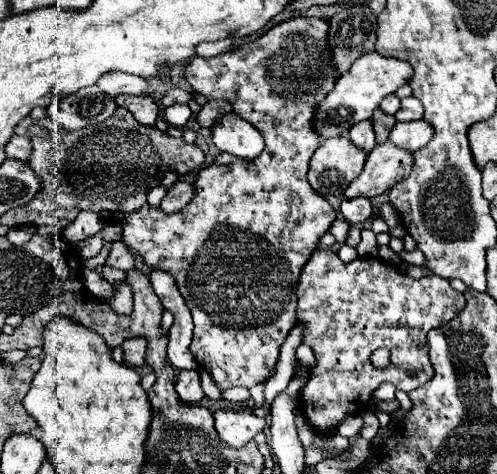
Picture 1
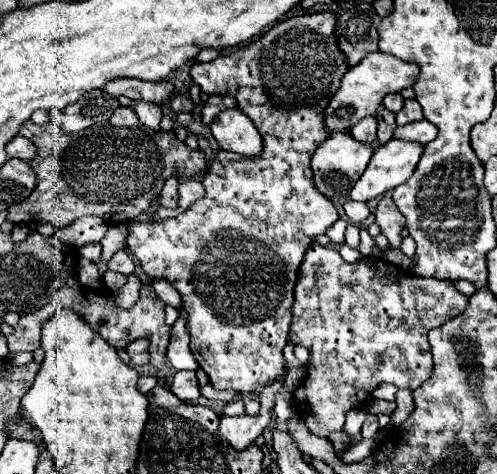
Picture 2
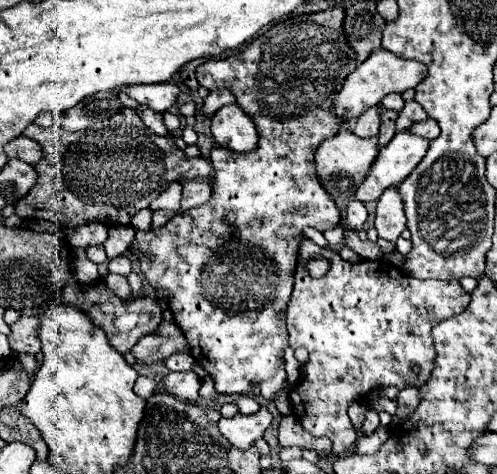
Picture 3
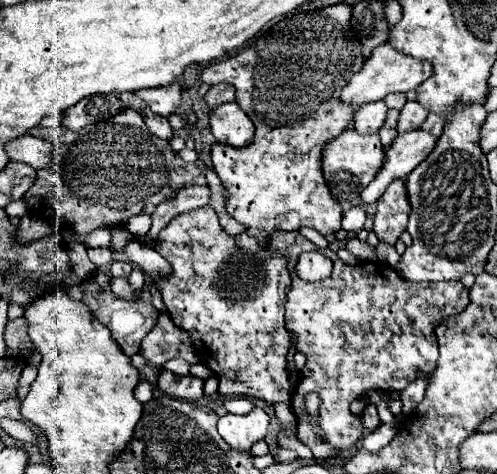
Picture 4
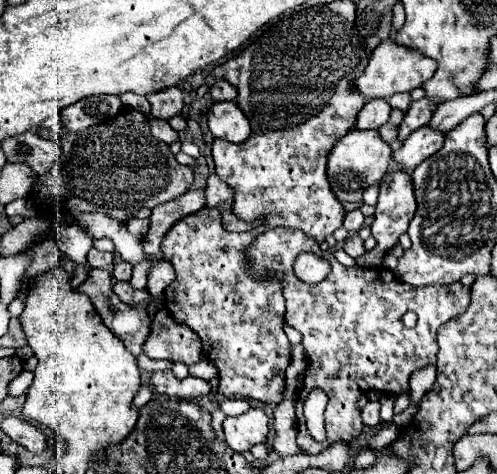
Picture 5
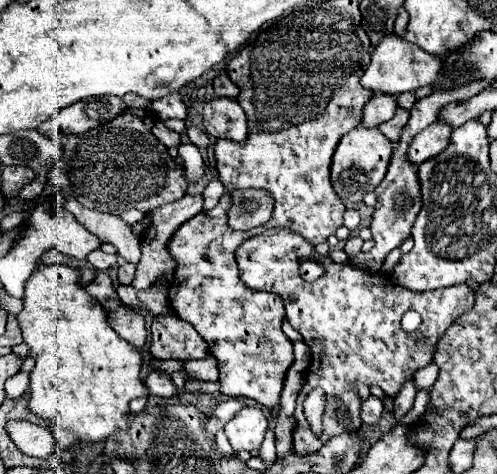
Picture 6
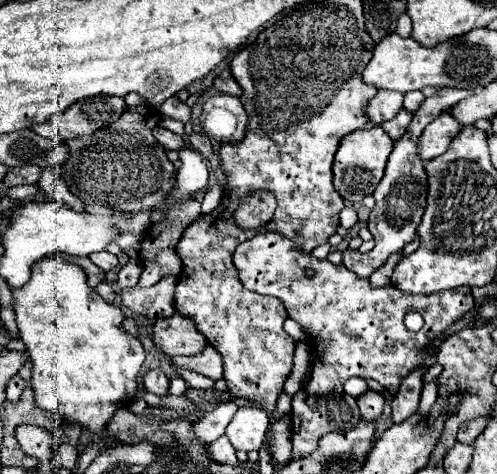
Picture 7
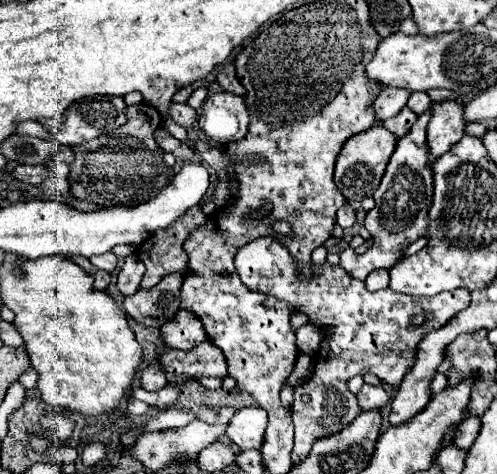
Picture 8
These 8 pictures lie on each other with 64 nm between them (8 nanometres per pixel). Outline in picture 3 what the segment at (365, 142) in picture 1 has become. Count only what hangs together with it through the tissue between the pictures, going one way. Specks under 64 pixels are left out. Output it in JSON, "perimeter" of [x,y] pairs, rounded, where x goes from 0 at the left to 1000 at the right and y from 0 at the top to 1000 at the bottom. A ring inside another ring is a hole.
{"perimeter":[[[740,228],[740,236],[728,236],[728,245],[720,245],[712,283],[724,291],[744,291],[757,287],[765,270],[765,228]]]}

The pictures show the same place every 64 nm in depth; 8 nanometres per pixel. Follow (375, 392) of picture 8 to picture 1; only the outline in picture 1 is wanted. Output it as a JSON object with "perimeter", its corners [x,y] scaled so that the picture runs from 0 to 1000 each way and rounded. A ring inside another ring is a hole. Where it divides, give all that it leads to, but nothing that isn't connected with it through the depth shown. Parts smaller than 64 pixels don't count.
{"perimeter":[[[732,865],[732,869],[728,869],[728,882],[732,882],[732,899],[728,899],[728,907],[724,907],[724,920],[736,924],[736,928],[748,928],[748,924],[761,916],[761,907],[765,907],[761,882],[757,882],[757,873],[744,869],[744,865]]]}

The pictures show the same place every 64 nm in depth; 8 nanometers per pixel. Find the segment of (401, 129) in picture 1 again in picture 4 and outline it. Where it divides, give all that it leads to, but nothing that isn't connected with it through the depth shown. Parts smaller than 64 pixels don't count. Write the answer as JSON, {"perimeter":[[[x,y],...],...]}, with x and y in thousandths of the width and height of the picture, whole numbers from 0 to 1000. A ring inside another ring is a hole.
{"perimeter":[[[865,236],[861,249],[853,253],[849,270],[873,287],[885,287],[885,278],[893,274],[893,262],[897,262],[897,245],[877,245],[877,236]]]}

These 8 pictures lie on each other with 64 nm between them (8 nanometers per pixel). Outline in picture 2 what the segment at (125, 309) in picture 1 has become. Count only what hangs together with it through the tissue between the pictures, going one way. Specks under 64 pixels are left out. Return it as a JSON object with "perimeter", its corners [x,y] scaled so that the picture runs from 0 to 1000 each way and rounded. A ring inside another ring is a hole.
{"perimeter":[[[262,578],[258,582],[258,595],[249,599],[249,608],[237,612],[237,620],[233,620],[233,641],[245,646],[245,650],[262,650],[278,633],[282,608],[286,608],[282,586],[274,578]]]}

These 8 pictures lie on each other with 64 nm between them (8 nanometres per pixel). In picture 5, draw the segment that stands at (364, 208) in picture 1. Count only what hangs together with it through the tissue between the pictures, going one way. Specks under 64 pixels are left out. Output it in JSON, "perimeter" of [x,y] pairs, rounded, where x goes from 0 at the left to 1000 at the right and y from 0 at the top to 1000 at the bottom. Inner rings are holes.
{"perimeter":[[[724,443],[696,447],[696,456],[692,456],[692,481],[696,481],[704,494],[720,489],[720,485],[728,481],[728,468],[732,468],[732,456],[728,456]]]}

